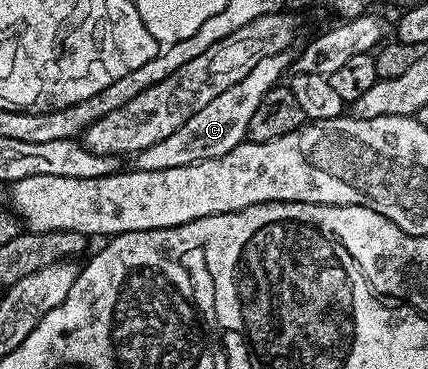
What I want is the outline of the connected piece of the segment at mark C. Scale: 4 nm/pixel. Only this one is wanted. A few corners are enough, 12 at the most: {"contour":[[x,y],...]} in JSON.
{"contour":[[290,51],[261,58],[169,138],[134,153],[138,171],[173,170],[247,140]]}

